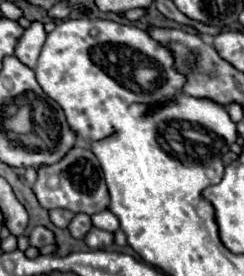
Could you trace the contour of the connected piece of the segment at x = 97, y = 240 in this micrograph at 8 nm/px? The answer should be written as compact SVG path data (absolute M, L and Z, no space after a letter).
M92 227L92 229L84 235L84 243L86 243L90 249L112 249L114 239L112 239L112 233Z

